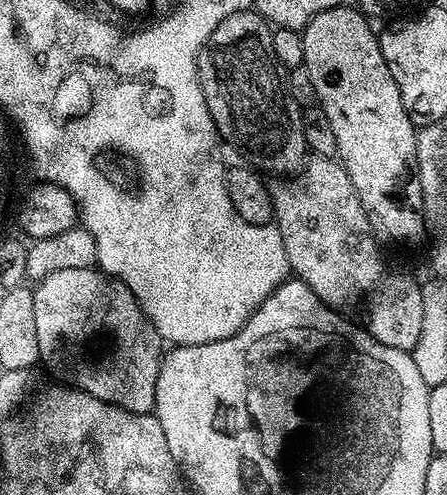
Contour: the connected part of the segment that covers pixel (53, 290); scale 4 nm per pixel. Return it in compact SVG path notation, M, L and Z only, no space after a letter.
M97 267L87 269L61 269L59 273L51 273L51 277L40 280L33 291L35 297L35 333L39 333L39 353L43 363L46 363L53 371L62 371L66 375L68 382L76 387L78 391L85 391L91 397L99 397L116 407L127 409L131 413L150 414L155 408L155 391L159 381L159 369L163 358L163 340L161 334L153 328L153 323L143 313L143 309L137 304L137 298L123 285L120 279L106 275L104 271Z

